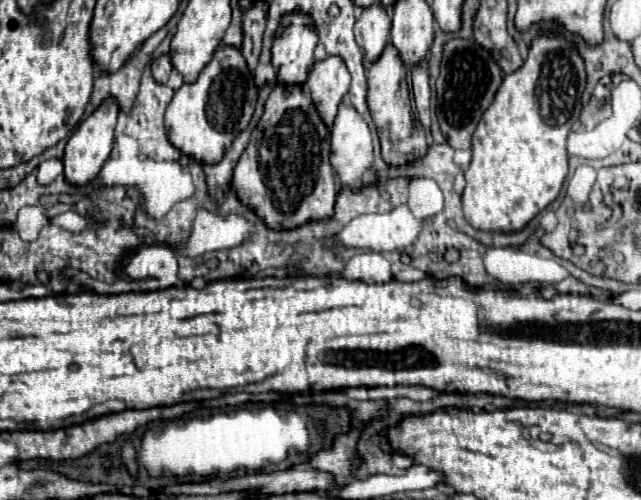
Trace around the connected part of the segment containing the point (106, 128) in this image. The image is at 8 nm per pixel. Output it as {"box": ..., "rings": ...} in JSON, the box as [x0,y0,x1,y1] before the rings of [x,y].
{"box":[65,96,119,184],"rings":[[[109,96],[101,102],[101,106],[89,116],[85,118],[79,128],[71,134],[67,146],[65,146],[65,178],[71,184],[89,184],[91,180],[97,178],[101,166],[105,164],[105,160],[109,158],[111,150],[113,150],[113,142],[115,142],[115,126],[117,126],[117,116],[119,116],[119,104],[117,98]]]}

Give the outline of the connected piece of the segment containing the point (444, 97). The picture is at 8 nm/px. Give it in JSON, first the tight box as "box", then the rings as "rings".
{"box":[437,38,503,148],"rings":[[[451,38],[445,42],[441,74],[437,78],[437,120],[443,136],[453,148],[471,148],[473,130],[485,108],[493,102],[501,80],[503,70],[497,66],[489,50],[465,38]]]}

